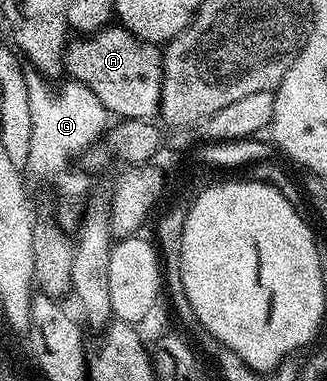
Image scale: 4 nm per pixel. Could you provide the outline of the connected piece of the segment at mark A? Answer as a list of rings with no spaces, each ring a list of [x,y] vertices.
[[[121,25],[103,27],[89,37],[71,38],[66,48],[64,67],[71,80],[92,89],[104,109],[119,120],[150,121],[159,114],[162,101],[162,51]]]

